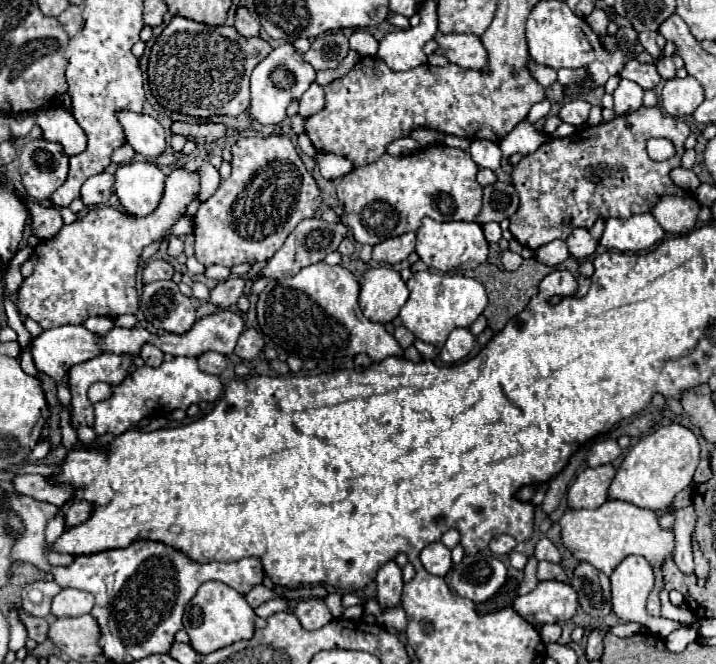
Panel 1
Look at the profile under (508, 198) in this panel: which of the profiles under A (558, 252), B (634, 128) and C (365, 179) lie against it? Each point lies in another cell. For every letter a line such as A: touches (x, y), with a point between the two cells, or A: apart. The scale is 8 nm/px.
A: apart
B: touches (518, 197)
C: touches (481, 203)

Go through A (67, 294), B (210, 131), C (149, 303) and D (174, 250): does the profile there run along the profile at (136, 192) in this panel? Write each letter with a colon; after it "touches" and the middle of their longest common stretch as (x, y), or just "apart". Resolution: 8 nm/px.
A: touches (156, 206)
B: apart
C: apart
D: apart

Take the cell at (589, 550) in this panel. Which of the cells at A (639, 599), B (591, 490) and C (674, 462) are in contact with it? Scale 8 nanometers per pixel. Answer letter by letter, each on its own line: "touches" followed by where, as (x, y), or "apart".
A: touches (631, 555)
B: touches (587, 508)
C: touches (631, 503)

